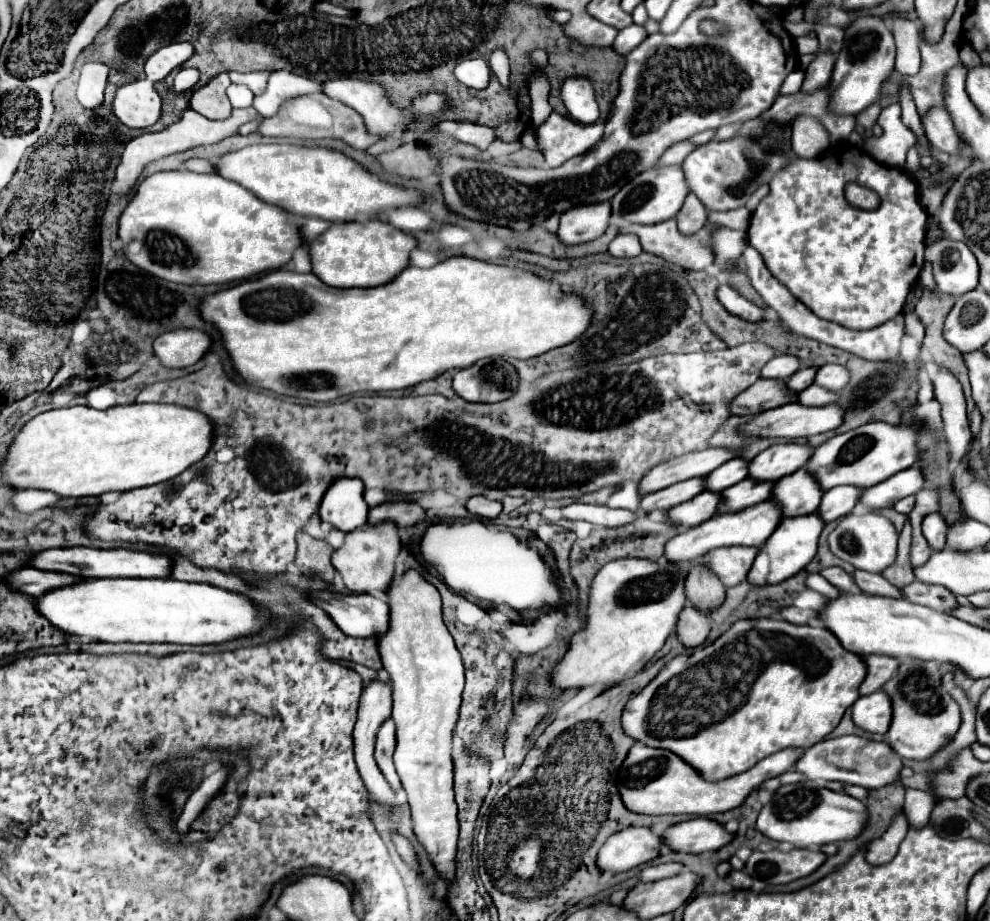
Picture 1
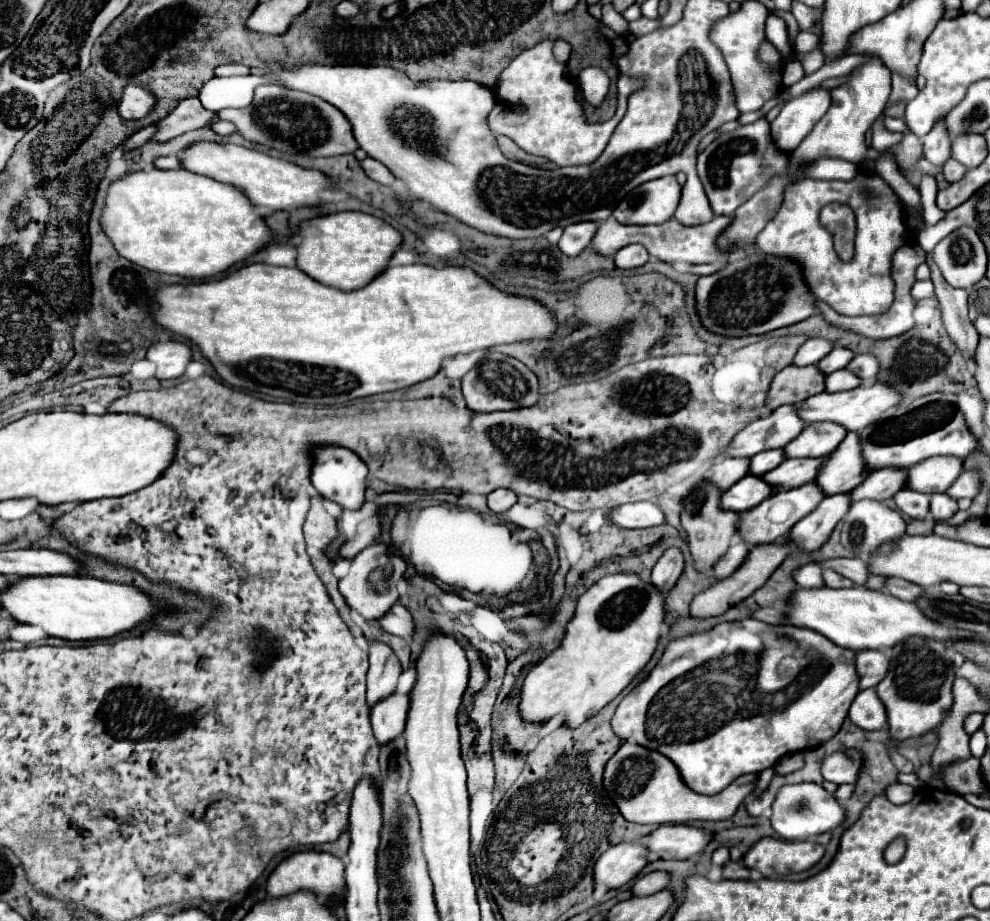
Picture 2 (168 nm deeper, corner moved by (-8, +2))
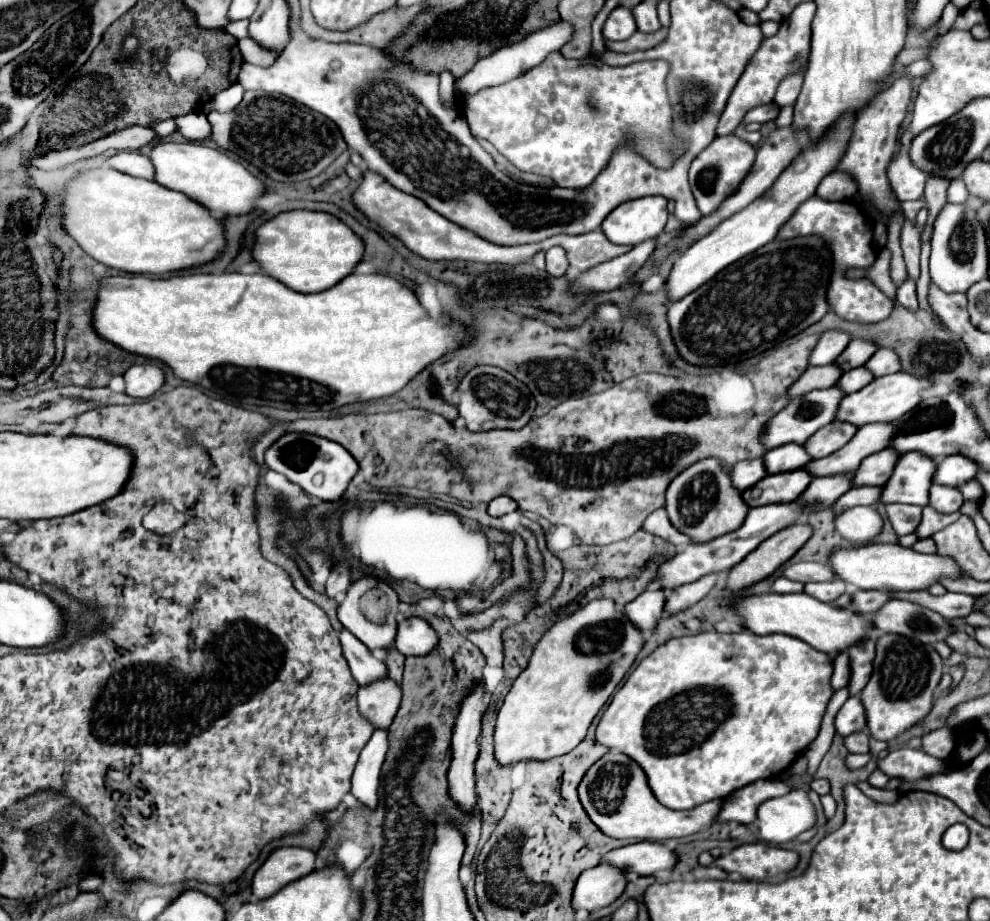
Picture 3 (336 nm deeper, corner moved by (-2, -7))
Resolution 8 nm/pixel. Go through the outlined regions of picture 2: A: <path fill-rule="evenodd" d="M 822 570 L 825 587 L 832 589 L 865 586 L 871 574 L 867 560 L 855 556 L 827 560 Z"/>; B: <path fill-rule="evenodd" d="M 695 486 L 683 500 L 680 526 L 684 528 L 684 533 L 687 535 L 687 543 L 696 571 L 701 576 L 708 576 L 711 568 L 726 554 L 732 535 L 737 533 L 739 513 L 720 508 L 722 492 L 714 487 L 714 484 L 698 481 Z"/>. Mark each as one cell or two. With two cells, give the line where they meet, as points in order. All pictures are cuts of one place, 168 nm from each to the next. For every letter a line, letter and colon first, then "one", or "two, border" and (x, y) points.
A: two, border (822, 568), (826, 567), (835, 570), (846, 576), (855, 585)
B: one

